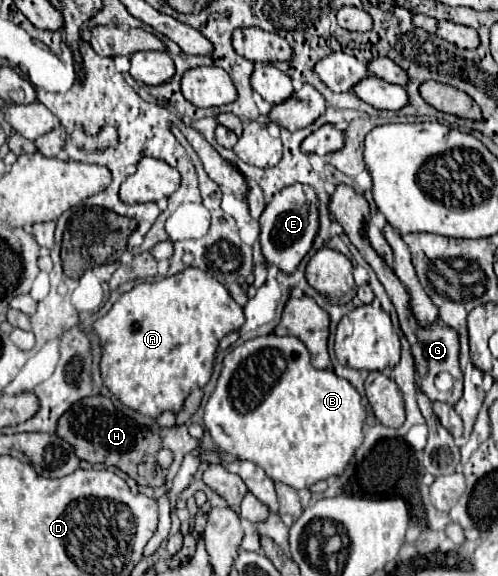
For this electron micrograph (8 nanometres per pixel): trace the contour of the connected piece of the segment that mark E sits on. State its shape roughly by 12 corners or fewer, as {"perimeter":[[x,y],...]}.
{"perimeter":[[295,183],[261,215],[269,265],[293,273],[311,249],[317,195]]}

